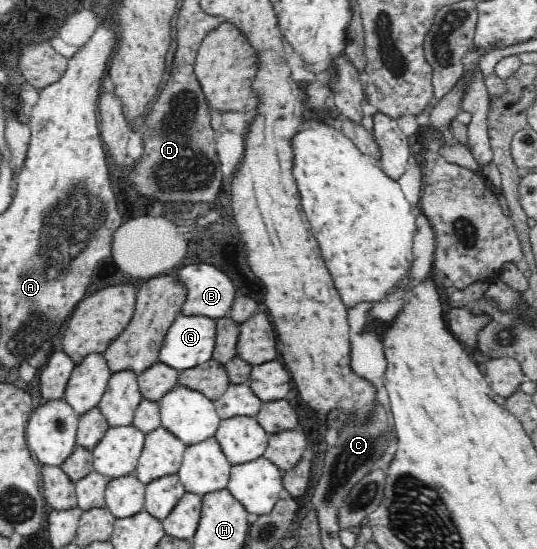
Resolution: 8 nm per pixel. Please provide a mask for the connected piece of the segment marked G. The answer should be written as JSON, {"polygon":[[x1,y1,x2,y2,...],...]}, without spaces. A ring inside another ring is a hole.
{"polygon":[[180,314,168,329,159,362,176,371,200,366,212,358,216,335,214,320]]}

